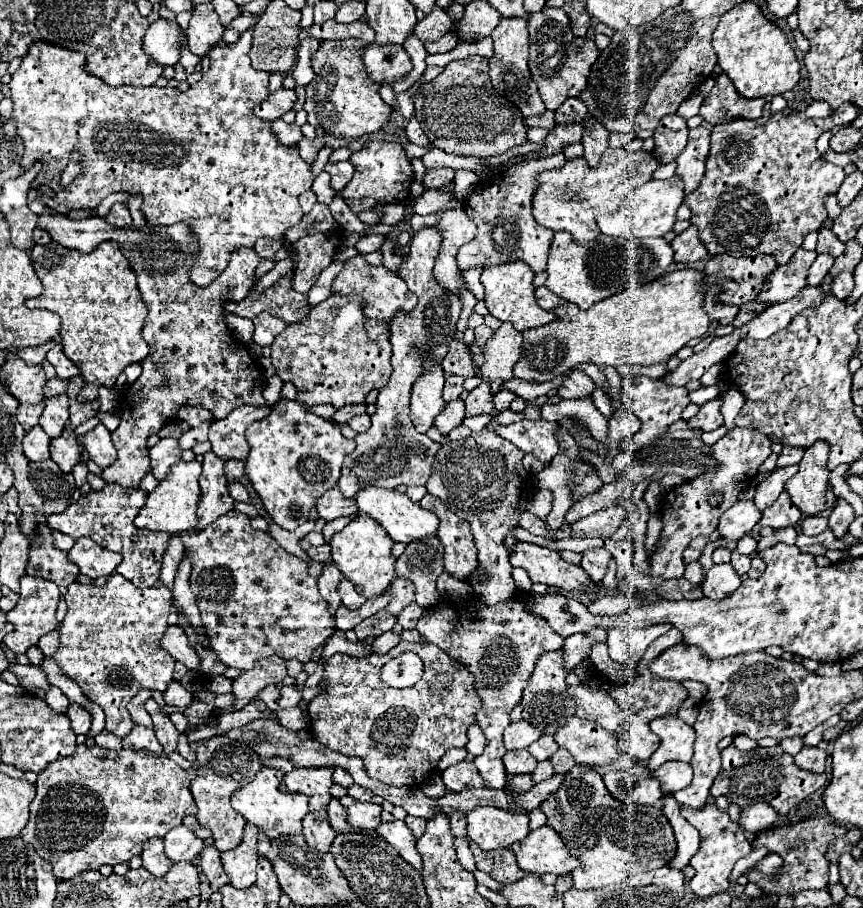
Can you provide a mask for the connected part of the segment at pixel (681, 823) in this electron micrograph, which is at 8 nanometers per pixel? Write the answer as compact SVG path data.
M671 794L663 796L663 814L667 816L677 840L675 858L667 866L683 870L689 864L689 860L695 856L695 852L699 850L699 832L679 814L679 804L675 802Z

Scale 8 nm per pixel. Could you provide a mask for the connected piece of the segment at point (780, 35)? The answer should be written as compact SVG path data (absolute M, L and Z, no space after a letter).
M743 2L719 18L713 34L719 66L743 98L765 98L793 90L799 82L799 62L785 32L769 22L757 4Z

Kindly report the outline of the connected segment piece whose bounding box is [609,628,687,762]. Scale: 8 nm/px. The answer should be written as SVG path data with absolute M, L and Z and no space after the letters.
M671 628L667 634L659 636L645 652L643 660L639 662L637 666L637 678L631 680L631 682L625 682L625 684L613 684L609 682L609 692L611 696L619 702L619 706L623 708L625 712L625 736L623 740L619 742L619 750L627 752L627 754L633 754L637 756L641 762L649 760L651 754L657 750L659 746L659 738L649 730L649 722L657 716L665 716L665 714L677 714L679 706L683 704L683 700L687 698L687 690L683 688L683 684L677 684L676 681L666 681L663 679L655 679L649 671L649 664L659 658L659 654L663 654L663 650L675 646L675 644L681 644L683 642L683 634L677 630L677 628Z

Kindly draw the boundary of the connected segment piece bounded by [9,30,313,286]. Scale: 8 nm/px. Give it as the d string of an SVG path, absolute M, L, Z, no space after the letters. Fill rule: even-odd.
M245 30L235 44L223 48L215 46L211 68L203 74L203 80L185 92L171 86L111 88L85 72L83 54L47 46L47 42L35 42L31 54L21 60L19 70L11 76L9 88L13 100L11 118L15 120L17 136L25 146L21 168L29 170L39 160L43 168L33 180L33 188L47 186L55 192L53 202L45 204L67 214L71 210L95 210L111 192L141 196L141 212L147 226L185 222L197 236L197 268L191 268L189 272L191 282L197 286L209 286L227 268L235 250L253 248L255 240L263 236L281 240L285 230L303 218L299 194L307 192L313 184L311 166L303 162L297 148L285 146L275 138L271 122L259 120L253 112L269 94L269 74L251 68L251 32L253 30ZM73 150L81 152L81 174L75 178L73 186L61 186L61 172L69 164Z

